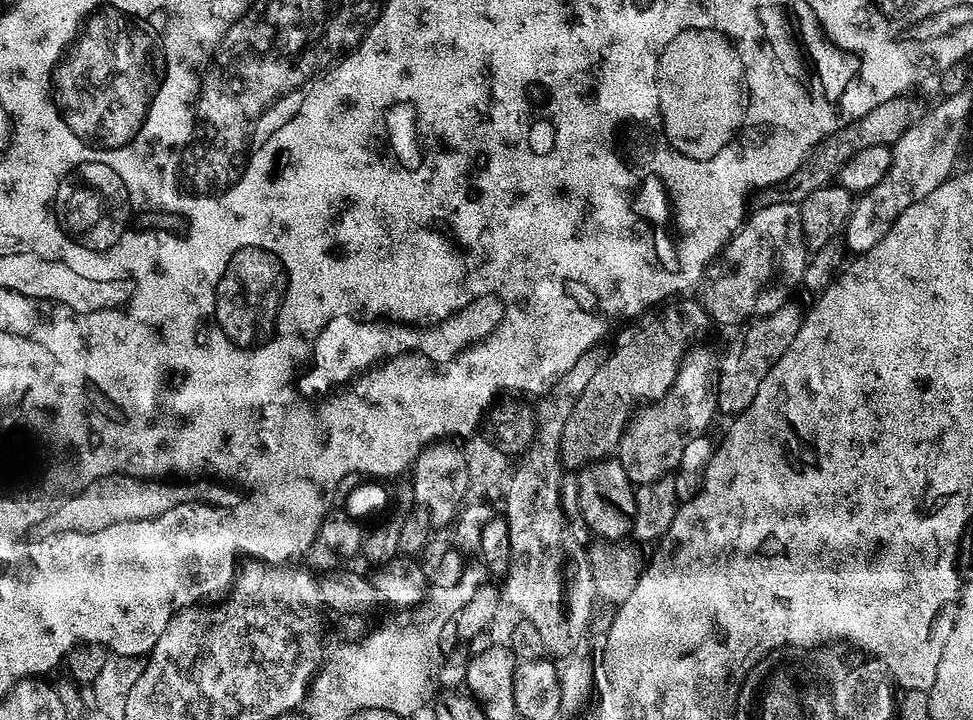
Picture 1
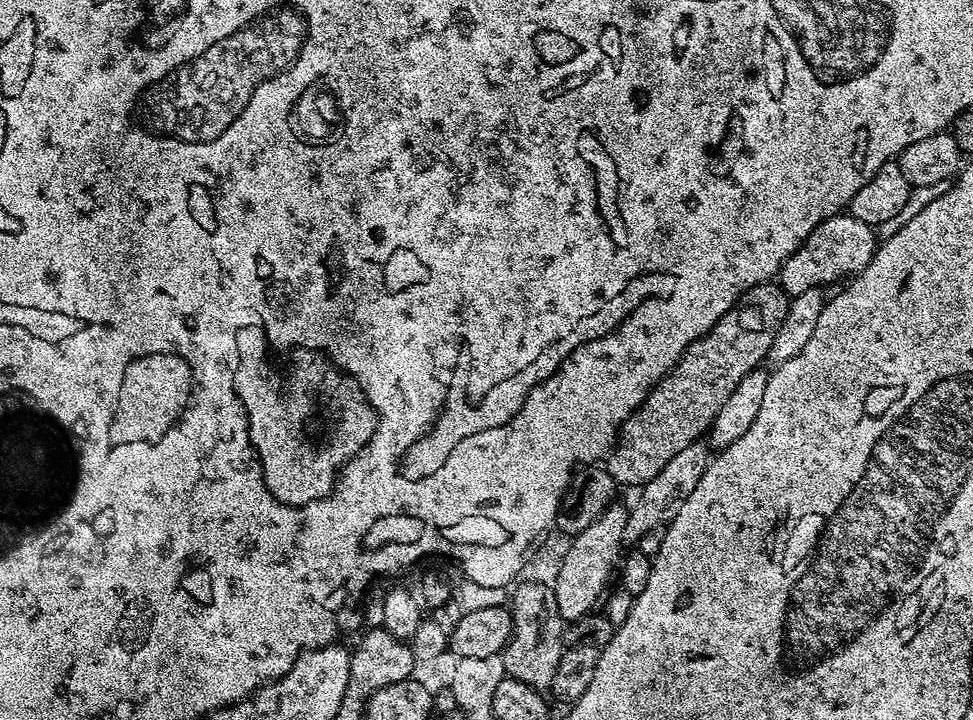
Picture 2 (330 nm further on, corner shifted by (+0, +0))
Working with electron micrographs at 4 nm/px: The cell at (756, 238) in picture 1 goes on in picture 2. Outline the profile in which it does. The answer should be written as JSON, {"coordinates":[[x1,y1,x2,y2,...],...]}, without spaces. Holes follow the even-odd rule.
{"coordinates":[[841,214,826,218,800,245,798,250,782,265,778,273,778,283,789,297,802,294,802,290,823,289,824,284,835,280,851,278,865,268,878,247,877,233,873,225,858,222,858,218],[844,276,844,277,843,277]]}

